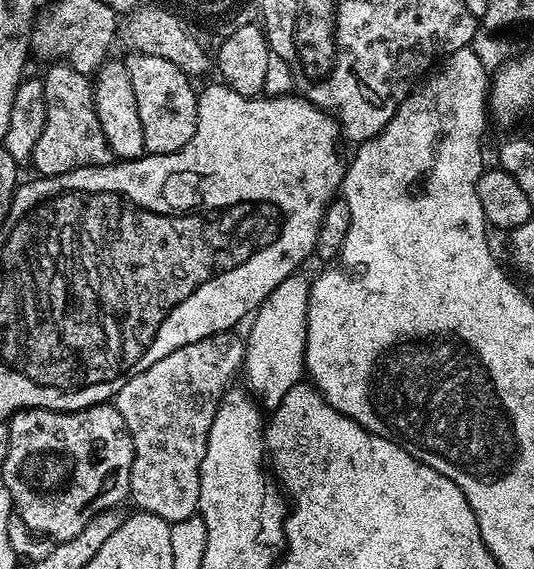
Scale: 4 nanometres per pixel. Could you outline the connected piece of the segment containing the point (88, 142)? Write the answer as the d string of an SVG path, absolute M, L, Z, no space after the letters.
M55 63L48 69L51 70L47 77L42 78L47 104L45 131L41 131L41 139L37 139L37 147L33 147L30 159L36 174L39 177L59 177L75 169L112 164L113 154L97 119L92 78L66 63Z

